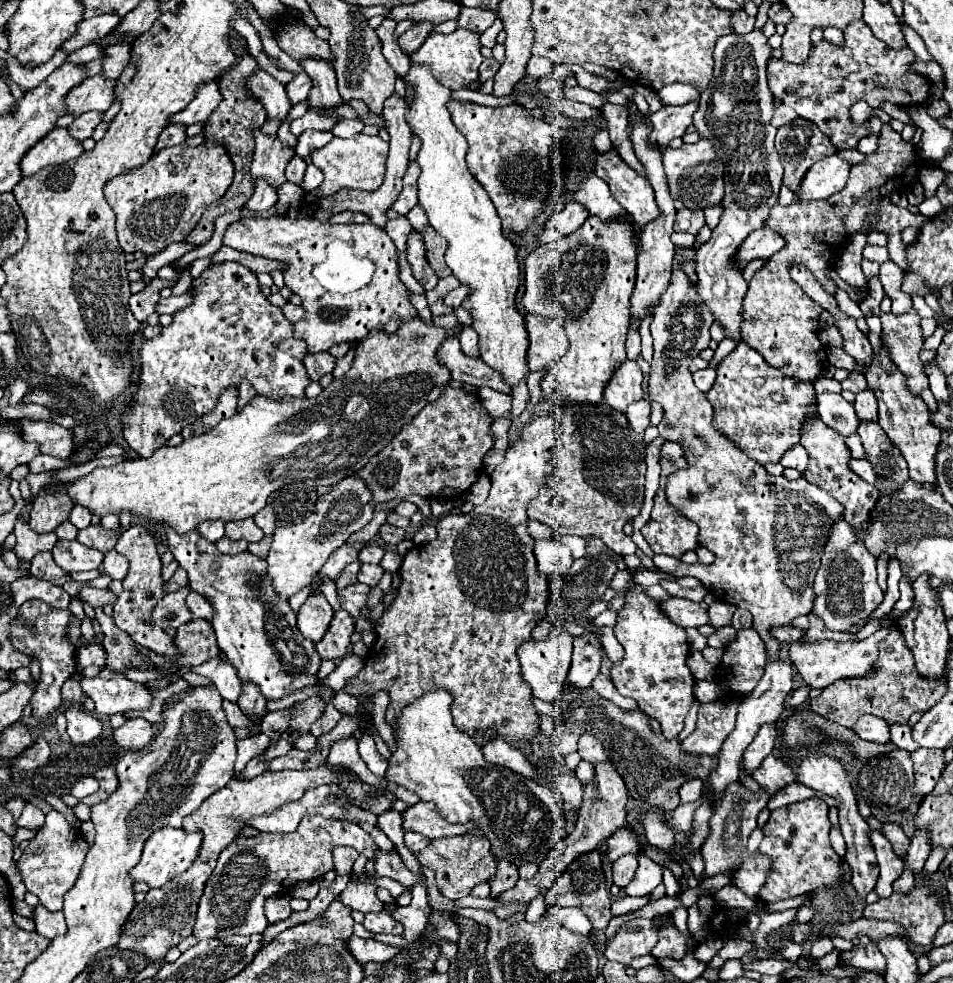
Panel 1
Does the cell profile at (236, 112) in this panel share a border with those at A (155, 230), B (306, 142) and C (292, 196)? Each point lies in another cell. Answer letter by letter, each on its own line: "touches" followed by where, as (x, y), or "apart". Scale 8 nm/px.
A: touches (225, 190)
B: apart
C: apart

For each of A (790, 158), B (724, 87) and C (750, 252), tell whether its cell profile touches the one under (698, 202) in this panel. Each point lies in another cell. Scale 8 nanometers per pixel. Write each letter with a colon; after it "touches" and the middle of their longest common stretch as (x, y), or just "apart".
A: apart
B: touches (721, 161)
C: apart

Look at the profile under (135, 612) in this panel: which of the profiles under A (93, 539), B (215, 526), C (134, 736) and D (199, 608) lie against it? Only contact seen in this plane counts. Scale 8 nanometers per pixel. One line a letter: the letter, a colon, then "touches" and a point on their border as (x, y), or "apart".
A: touches (117, 540)
B: apart
C: apart
D: apart

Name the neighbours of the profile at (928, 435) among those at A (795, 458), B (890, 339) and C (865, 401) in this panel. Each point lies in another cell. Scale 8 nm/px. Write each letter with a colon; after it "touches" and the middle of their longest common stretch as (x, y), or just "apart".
A: apart
B: touches (899, 371)
C: touches (877, 401)

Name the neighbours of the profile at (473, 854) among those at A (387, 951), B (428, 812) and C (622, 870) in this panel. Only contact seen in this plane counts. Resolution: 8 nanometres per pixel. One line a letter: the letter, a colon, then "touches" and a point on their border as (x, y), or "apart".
A: apart
B: touches (453, 835)
C: apart

